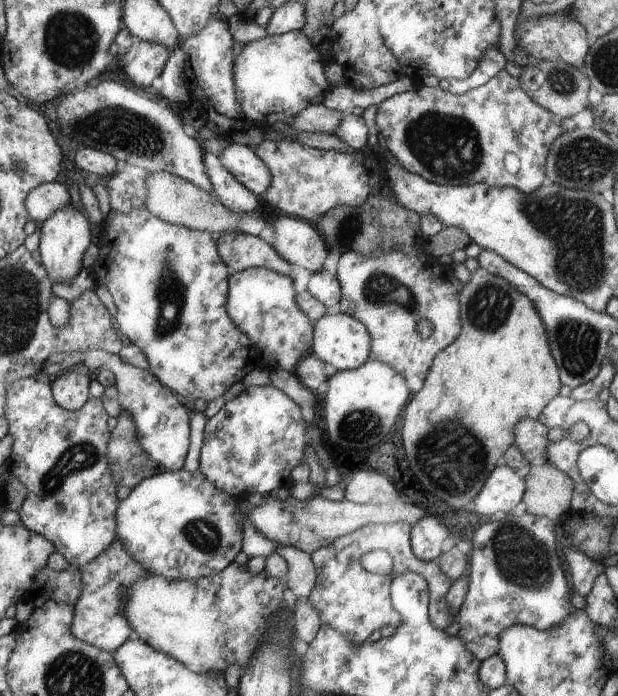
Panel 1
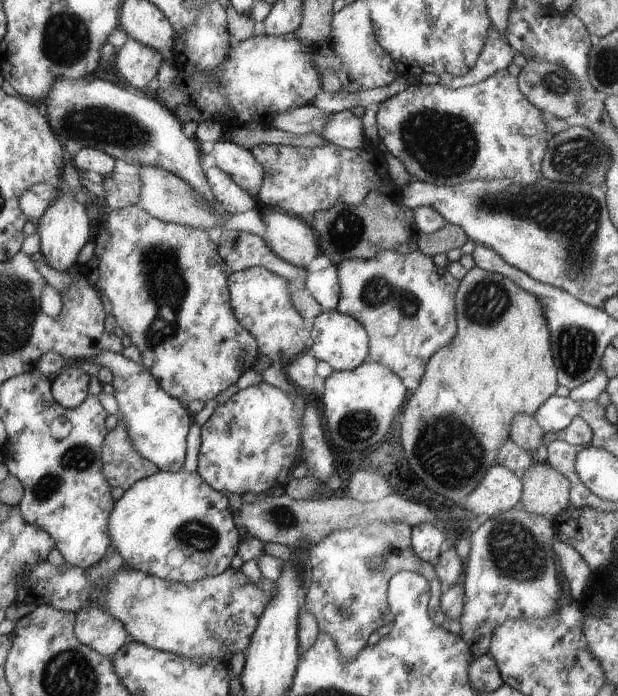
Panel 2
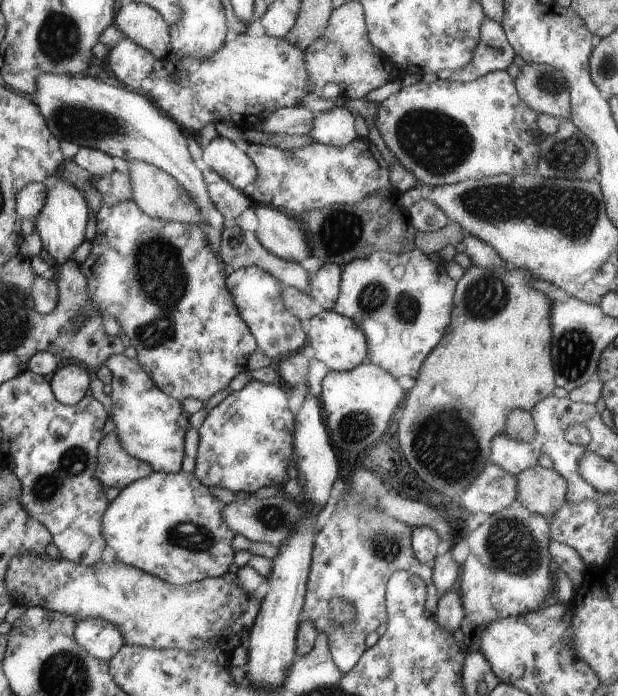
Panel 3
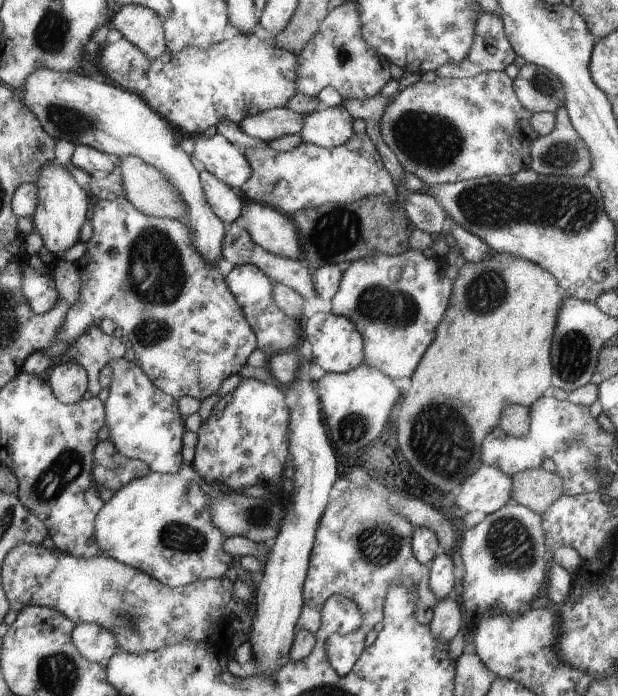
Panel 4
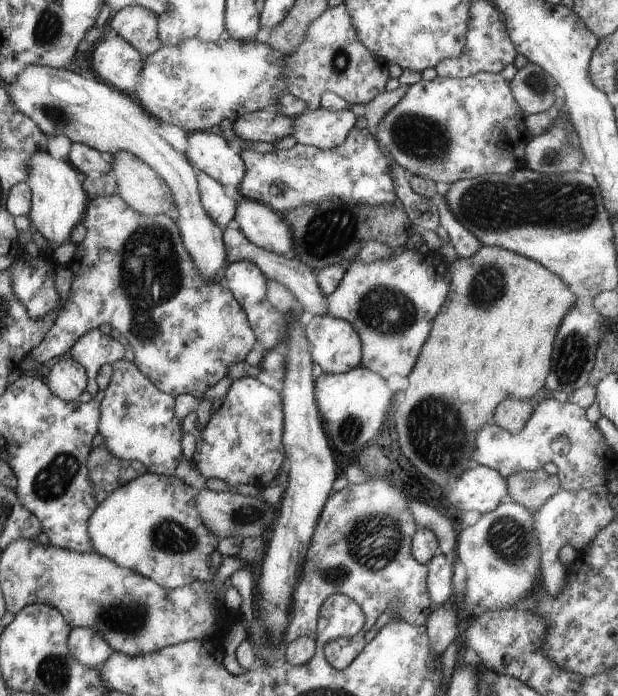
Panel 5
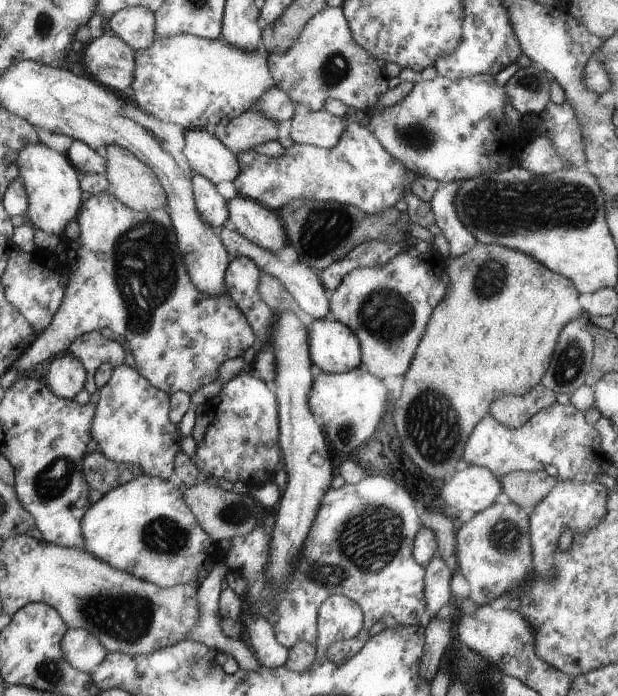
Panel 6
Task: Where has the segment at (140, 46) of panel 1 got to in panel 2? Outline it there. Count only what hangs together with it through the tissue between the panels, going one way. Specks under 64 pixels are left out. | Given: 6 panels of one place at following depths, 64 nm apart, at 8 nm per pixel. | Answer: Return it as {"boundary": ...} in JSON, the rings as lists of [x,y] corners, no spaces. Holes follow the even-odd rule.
{"boundary":[[[132,38],[124,44],[120,52],[116,52],[112,58],[116,72],[126,80],[130,86],[146,90],[150,82],[158,74],[158,69],[164,60],[160,52],[156,52],[150,46],[144,46],[142,42]]]}

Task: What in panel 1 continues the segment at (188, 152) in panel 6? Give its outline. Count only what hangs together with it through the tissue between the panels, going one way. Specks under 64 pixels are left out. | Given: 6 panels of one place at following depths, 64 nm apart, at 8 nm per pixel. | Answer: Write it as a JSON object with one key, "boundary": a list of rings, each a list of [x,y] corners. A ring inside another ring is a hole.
{"boundary":[[[231,142],[220,152],[219,159],[221,165],[256,196],[262,196],[268,190],[272,174],[253,146]]]}

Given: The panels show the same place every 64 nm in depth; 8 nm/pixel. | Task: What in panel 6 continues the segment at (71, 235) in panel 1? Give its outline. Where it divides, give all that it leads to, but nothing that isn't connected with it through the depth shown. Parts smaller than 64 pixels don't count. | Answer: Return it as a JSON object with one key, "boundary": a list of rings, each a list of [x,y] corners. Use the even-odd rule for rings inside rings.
{"boundary":[[[26,144],[18,152],[18,168],[21,169],[20,178],[29,193],[29,210],[25,212],[34,230],[42,230],[50,236],[55,236],[57,241],[63,240],[62,234],[66,226],[78,218],[78,212],[82,206],[82,190],[80,190],[80,178],[78,172],[70,166],[68,158],[64,154],[48,148],[46,144]]]}

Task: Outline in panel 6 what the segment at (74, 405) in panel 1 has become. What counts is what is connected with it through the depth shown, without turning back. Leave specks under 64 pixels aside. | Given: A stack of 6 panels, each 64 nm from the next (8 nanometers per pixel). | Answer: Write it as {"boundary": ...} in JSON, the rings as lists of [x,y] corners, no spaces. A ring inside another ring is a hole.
{"boundary":[[[72,353],[58,355],[48,366],[46,384],[63,399],[74,401],[76,394],[84,388],[84,382],[86,382],[85,365]]]}

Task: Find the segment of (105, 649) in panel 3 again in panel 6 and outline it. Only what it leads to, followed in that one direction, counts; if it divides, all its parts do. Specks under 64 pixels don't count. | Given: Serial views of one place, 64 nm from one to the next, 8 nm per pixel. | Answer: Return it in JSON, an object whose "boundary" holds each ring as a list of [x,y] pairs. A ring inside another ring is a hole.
{"boundary":[[[80,628],[69,629],[61,644],[66,652],[66,660],[70,660],[70,664],[82,672],[94,672],[108,655],[90,632]]]}

